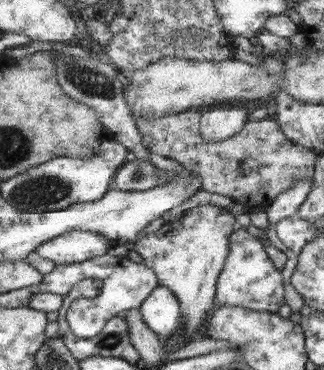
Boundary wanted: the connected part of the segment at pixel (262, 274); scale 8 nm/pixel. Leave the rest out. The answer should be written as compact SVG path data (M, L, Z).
M237 228L231 236L229 254L223 273L218 279L214 310L225 306L239 306L254 311L279 312L279 308L285 305L285 280L267 253L263 240L249 234L246 229Z

